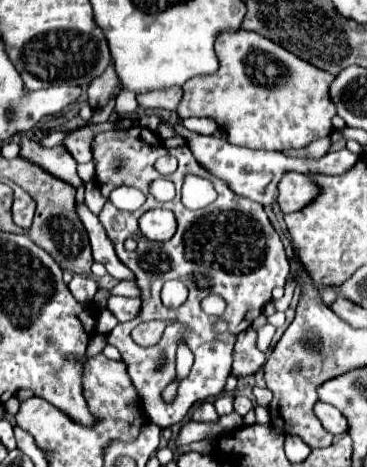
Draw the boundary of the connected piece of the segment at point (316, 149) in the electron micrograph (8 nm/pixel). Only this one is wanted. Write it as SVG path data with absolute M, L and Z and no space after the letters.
M325 137L325 139L317 139L313 143L309 143L305 149L291 149L291 151L285 151L287 157L323 157L331 147L331 141Z

